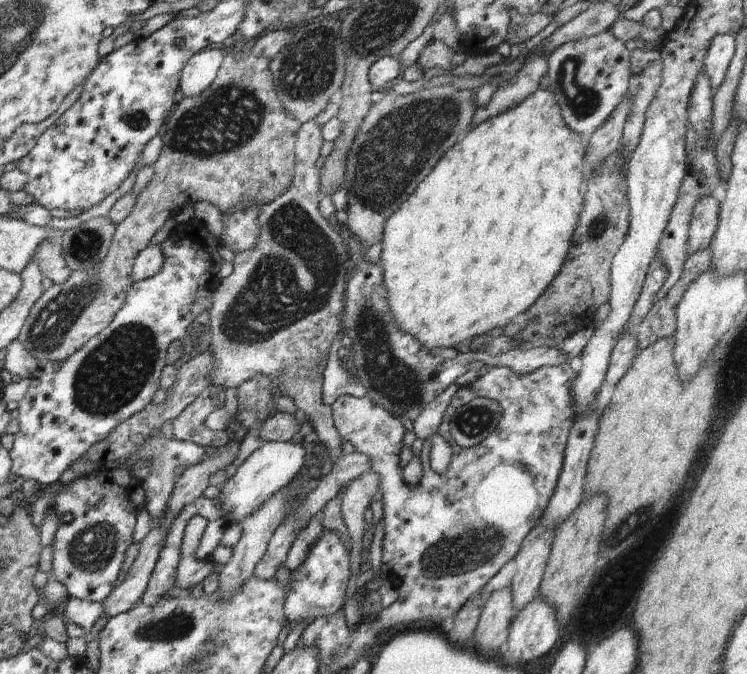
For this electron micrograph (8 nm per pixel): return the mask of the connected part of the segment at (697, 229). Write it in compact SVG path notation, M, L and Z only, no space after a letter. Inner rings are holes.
M704 196L696 202L690 218L688 234L688 254L692 256L696 250L708 248L716 232L720 203L711 196Z

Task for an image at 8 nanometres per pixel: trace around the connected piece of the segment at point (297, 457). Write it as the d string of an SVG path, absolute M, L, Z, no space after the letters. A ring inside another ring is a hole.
M268 441L262 444L254 454L238 467L234 476L229 478L220 488L220 504L222 514L229 525L240 524L246 516L256 512L272 494L286 488L289 483L300 473L306 463L306 451L300 444L286 441Z

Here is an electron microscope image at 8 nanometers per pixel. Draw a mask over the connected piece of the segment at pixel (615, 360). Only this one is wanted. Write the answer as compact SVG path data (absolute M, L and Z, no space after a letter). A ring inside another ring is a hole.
M633 333L622 334L609 358L609 365L605 374L605 380L611 385L616 386L624 374L630 370L632 361L636 357L638 340Z

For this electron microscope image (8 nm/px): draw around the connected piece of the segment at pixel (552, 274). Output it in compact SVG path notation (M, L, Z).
M538 89L516 108L508 108L506 112L488 118L486 122L468 130L466 138L461 140L454 148L448 150L432 172L424 178L410 198L386 219L381 239L381 253L379 263L381 266L384 288L388 292L388 308L394 316L394 322L400 326L402 332L410 334L416 342L420 342L428 352L436 348L454 348L460 342L473 344L473 341L488 337L488 332L501 329L510 323L522 319L526 310L542 296L552 284L560 269L568 250L570 250L572 236L578 226L580 213L585 205L585 179L584 168L585 147L582 146L580 135L574 132L562 118L556 97L550 90Z

